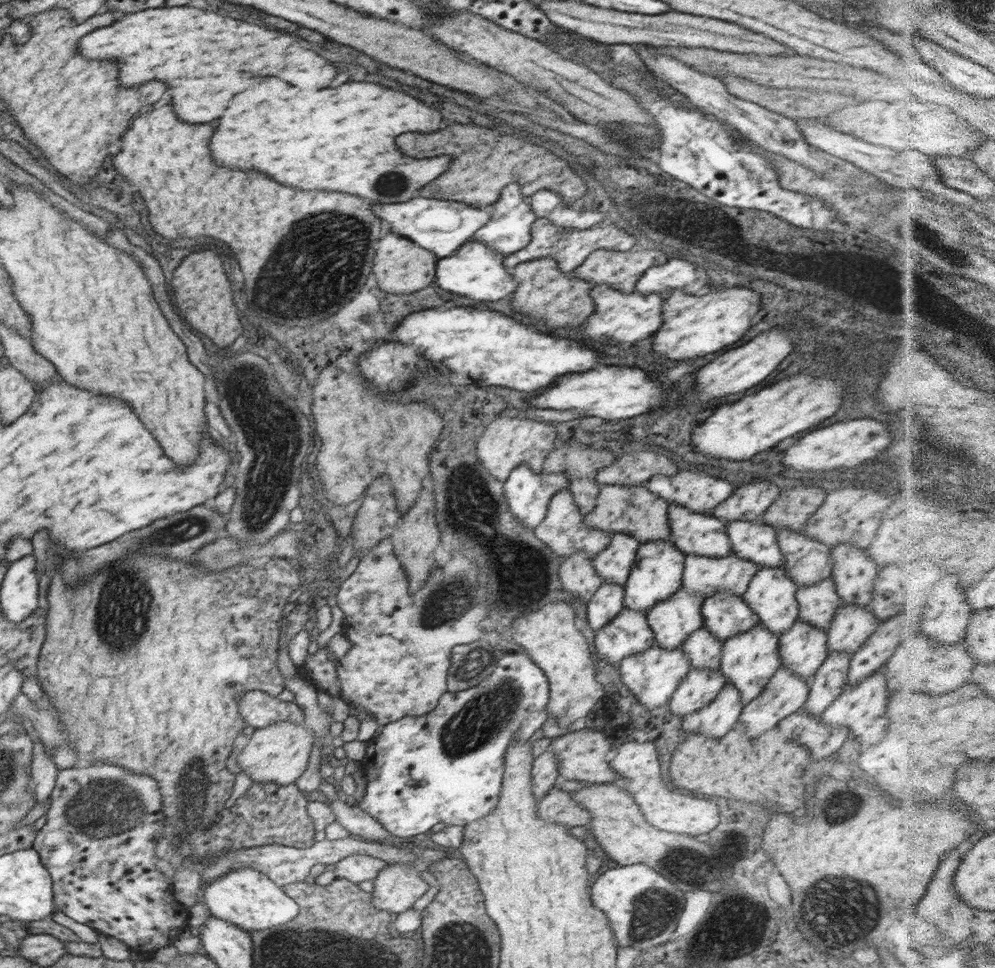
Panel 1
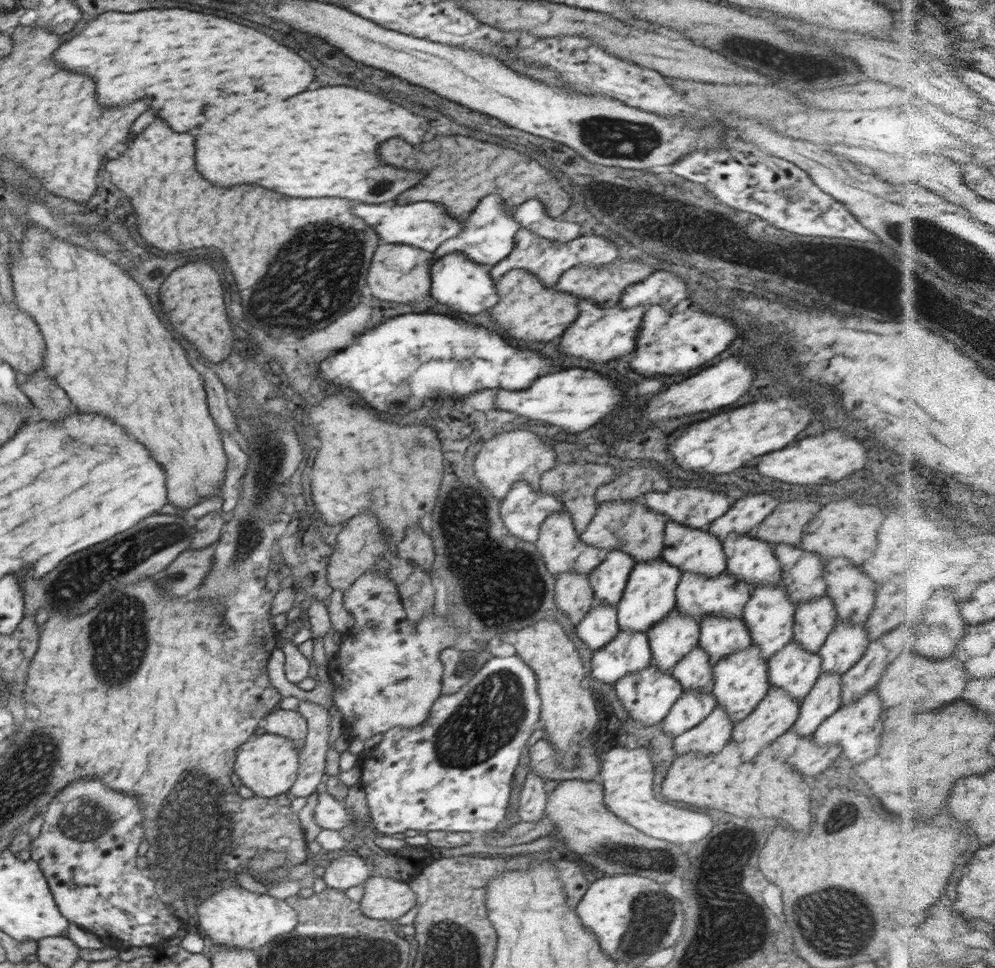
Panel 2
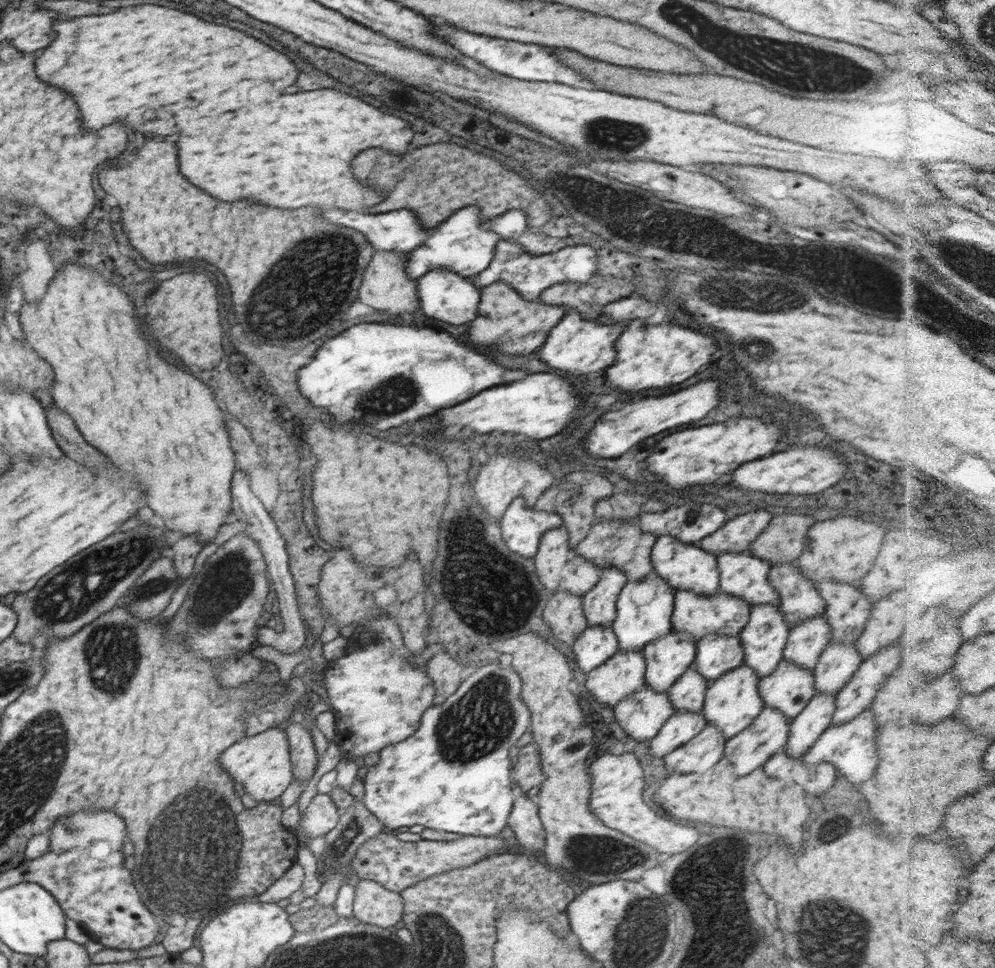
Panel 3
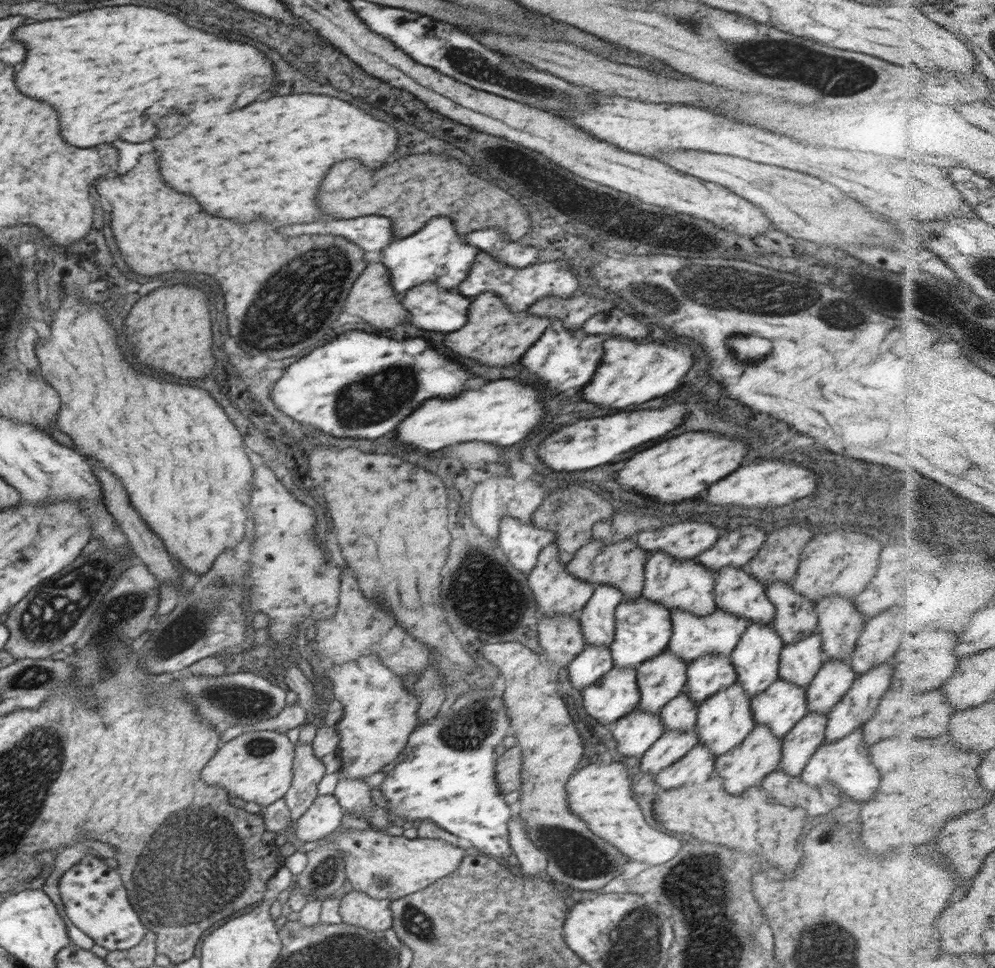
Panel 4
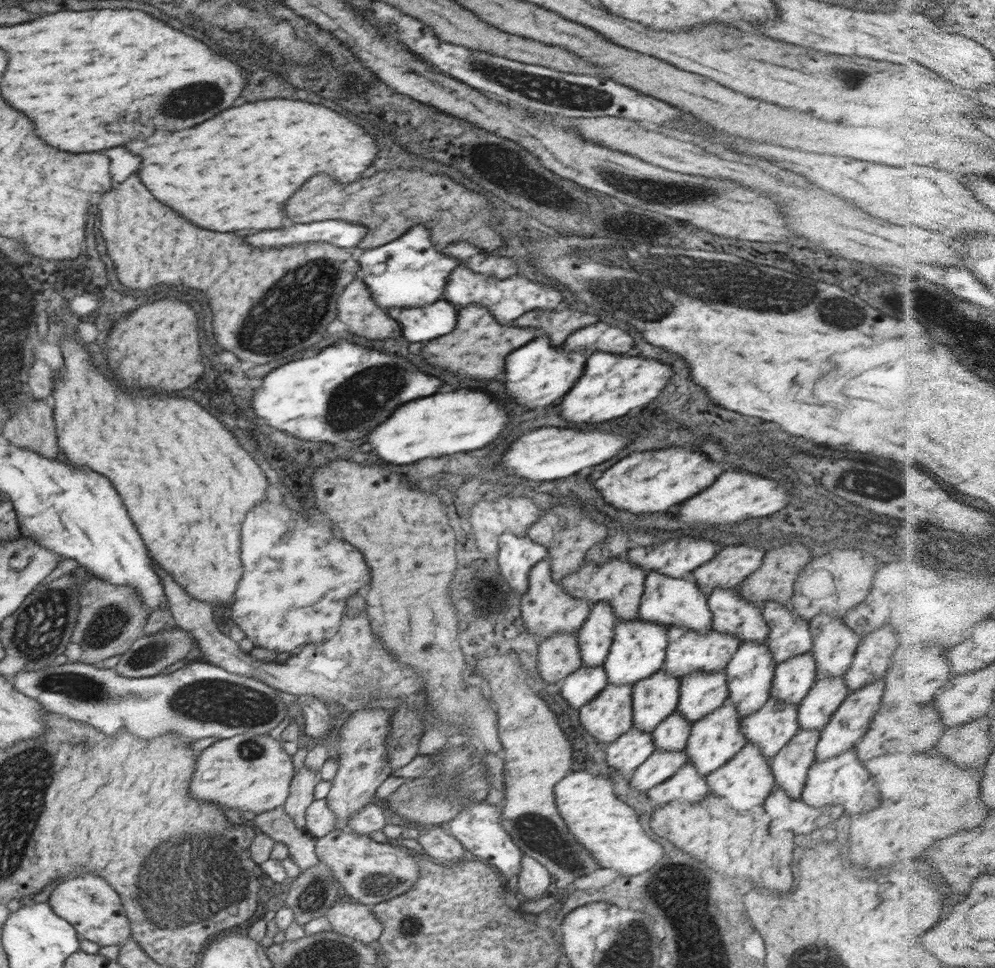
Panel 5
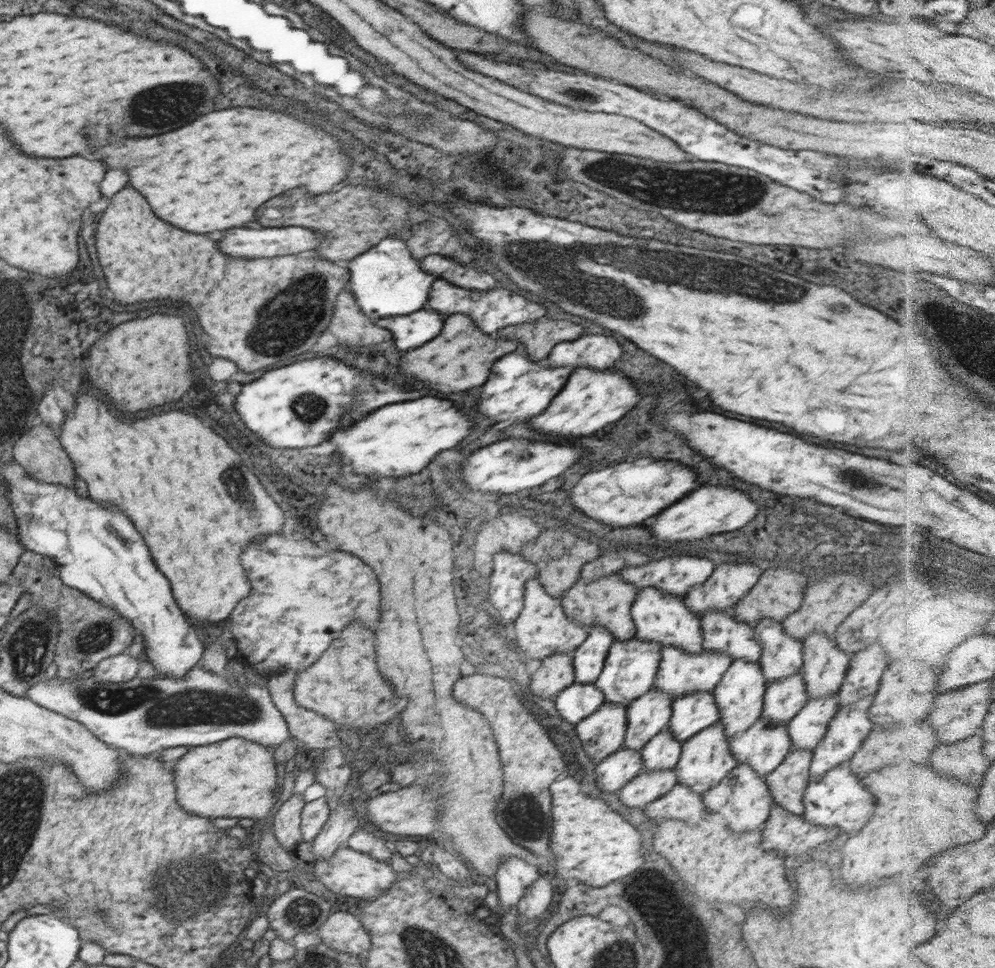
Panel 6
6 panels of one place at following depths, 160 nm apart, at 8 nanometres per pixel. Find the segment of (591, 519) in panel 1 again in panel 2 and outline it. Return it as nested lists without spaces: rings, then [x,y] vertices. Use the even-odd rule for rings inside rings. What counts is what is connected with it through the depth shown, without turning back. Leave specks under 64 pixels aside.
[[[643,497],[632,500],[610,500],[597,507],[596,514],[581,534],[581,541],[606,549],[607,552],[616,548],[630,554],[635,562],[654,560],[661,556],[664,548],[665,524],[667,517],[647,508]]]

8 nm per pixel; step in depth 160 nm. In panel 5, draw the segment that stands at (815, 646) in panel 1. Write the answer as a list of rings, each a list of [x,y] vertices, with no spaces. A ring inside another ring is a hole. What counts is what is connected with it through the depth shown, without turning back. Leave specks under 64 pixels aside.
[[[771,696],[758,712],[741,720],[747,742],[759,746],[764,758],[772,759],[800,730],[798,704],[781,702]]]

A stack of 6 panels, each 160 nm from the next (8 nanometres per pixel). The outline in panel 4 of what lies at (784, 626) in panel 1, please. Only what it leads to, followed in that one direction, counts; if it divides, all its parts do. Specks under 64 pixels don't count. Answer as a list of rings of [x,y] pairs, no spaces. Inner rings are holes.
[[[749,623],[734,651],[729,655],[735,667],[737,682],[741,683],[750,698],[767,690],[779,676],[780,654],[785,644],[773,627],[773,624],[768,623]]]

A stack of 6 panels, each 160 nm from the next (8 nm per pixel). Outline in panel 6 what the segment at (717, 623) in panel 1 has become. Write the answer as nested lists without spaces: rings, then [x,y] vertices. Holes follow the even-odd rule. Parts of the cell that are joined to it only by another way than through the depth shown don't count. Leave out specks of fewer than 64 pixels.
[[[691,692],[673,699],[668,725],[672,737],[684,743],[690,737],[716,724],[720,713],[711,692]]]

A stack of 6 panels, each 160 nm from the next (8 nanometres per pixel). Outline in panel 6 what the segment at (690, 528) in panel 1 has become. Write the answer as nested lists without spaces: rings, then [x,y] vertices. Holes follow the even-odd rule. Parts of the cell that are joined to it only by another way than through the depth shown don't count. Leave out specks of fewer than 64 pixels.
[[[646,587],[639,590],[631,609],[631,616],[636,625],[635,636],[638,640],[658,642],[662,648],[674,647],[686,653],[694,653],[694,655],[702,653],[702,644],[704,644],[702,620],[686,607],[684,598],[662,593],[662,590],[654,587]]]

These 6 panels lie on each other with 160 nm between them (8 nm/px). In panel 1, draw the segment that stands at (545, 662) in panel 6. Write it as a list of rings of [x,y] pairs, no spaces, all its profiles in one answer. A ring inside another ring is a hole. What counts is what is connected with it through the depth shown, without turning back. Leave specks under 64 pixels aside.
[[[574,552],[566,557],[560,565],[559,576],[564,591],[580,596],[580,601],[584,600],[586,603],[604,582],[586,552]]]

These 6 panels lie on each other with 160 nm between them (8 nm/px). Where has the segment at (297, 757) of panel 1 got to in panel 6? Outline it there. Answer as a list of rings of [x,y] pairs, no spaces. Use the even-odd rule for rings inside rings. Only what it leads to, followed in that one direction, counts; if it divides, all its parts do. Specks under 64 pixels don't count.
[[[238,737],[229,738],[210,746],[190,748],[182,760],[174,764],[174,780],[176,780],[176,796],[180,808],[184,808],[190,814],[205,816],[206,818],[241,818],[261,819],[266,824],[268,812],[272,810],[279,796],[278,778],[274,749],[261,743],[252,742]]]

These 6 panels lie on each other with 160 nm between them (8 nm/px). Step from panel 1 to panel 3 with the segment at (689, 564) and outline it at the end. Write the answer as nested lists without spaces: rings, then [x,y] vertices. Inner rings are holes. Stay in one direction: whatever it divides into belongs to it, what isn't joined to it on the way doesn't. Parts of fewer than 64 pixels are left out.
[[[676,591],[671,624],[676,632],[685,632],[697,643],[707,634],[727,634],[737,636],[748,623],[751,606],[742,599],[720,591],[708,597],[696,595],[692,591]]]

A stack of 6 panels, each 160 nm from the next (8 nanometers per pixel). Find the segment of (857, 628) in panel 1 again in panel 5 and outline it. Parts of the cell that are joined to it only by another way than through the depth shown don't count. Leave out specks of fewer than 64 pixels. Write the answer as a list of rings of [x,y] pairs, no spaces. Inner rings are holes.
[[[844,676],[817,679],[808,694],[798,704],[797,719],[800,730],[824,729],[849,694]]]

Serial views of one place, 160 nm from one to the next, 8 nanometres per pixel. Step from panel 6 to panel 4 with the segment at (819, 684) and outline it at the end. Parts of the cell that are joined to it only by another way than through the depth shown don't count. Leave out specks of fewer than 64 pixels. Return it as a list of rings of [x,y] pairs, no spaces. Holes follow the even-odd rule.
[[[830,595],[830,597],[826,597],[815,604],[815,612],[818,615],[817,631],[822,637],[822,651],[827,659],[850,662],[856,641],[866,624],[860,611],[856,609],[855,602],[838,595]]]

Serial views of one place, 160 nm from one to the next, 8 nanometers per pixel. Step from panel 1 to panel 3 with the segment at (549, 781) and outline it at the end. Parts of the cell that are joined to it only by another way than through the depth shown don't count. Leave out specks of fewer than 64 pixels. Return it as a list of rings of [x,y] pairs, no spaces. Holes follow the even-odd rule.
[[[517,792],[516,799],[513,802],[511,813],[509,814],[507,824],[514,832],[517,838],[517,845],[526,850],[542,850],[545,848],[545,830],[539,817],[537,799],[528,797],[526,792]]]

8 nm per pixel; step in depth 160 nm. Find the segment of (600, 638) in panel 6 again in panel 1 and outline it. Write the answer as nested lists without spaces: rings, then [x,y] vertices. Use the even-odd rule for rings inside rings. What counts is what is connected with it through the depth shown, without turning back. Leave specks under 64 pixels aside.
[[[624,532],[614,533],[607,547],[593,558],[595,571],[606,583],[625,584],[637,562],[639,542]]]

